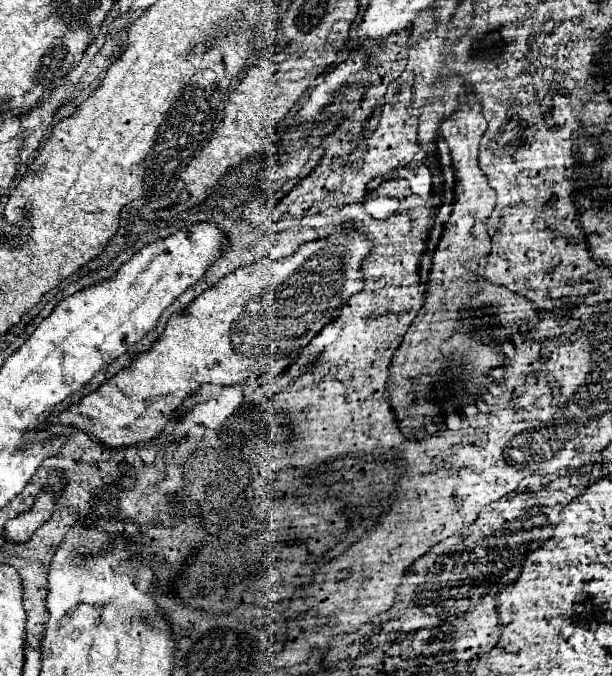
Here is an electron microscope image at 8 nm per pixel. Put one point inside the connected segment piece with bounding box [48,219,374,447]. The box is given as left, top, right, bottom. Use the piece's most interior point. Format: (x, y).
(255, 321)

